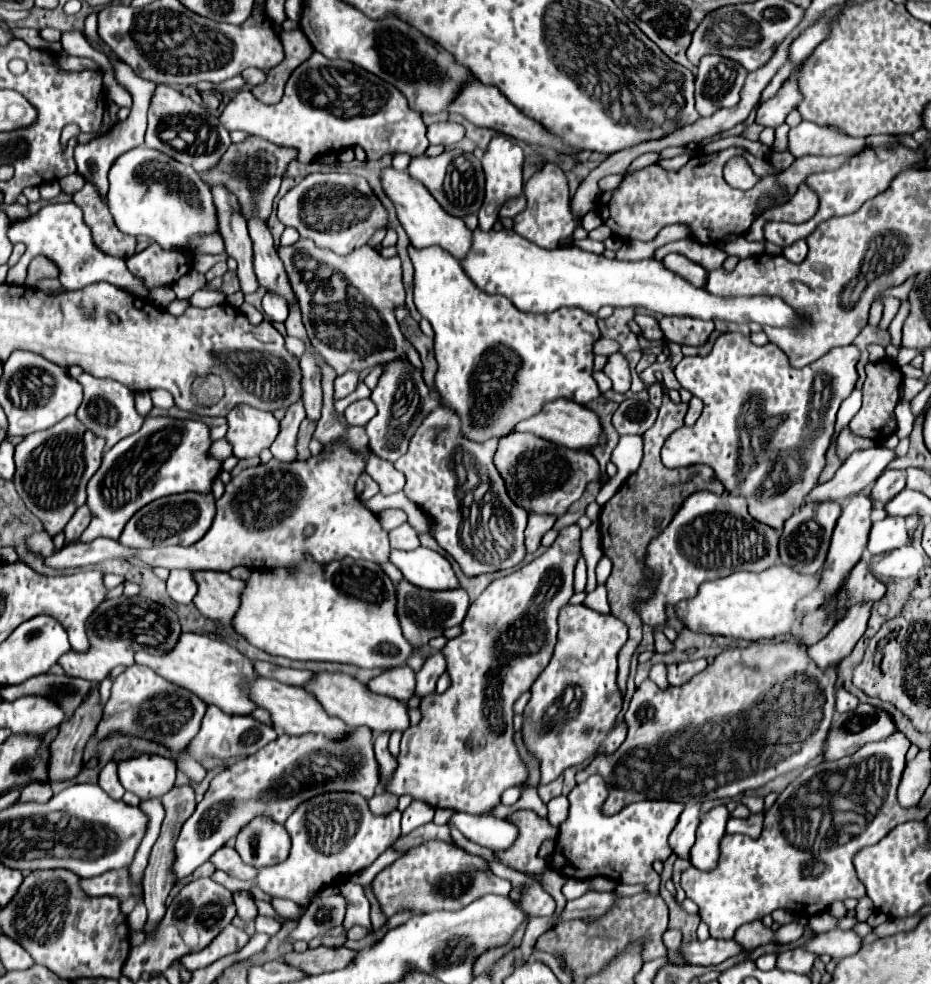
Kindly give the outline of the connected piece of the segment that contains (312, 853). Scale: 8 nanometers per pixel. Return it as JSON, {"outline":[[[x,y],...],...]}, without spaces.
{"outline":[[[326,793],[302,803],[302,807],[298,807],[298,811],[294,811],[286,821],[286,831],[292,839],[288,859],[260,869],[256,881],[242,883],[240,879],[234,879],[218,869],[210,875],[210,879],[228,891],[248,891],[252,885],[258,885],[272,897],[292,899],[302,905],[310,891],[338,885],[360,869],[372,865],[388,847],[392,847],[400,837],[400,811],[392,811],[386,817],[376,817],[370,813],[368,801],[362,799],[362,795]]]}

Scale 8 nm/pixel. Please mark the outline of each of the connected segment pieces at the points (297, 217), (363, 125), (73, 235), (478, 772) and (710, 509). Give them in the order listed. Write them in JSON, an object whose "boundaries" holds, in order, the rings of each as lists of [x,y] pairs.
{"boundaries":[[[[308,173],[280,199],[278,219],[284,225],[294,227],[302,239],[312,239],[316,247],[348,255],[366,245],[378,227],[386,227],[388,215],[364,177],[346,173]]],[[[318,51],[294,69],[280,103],[264,105],[250,91],[240,91],[218,119],[228,131],[240,129],[260,135],[274,145],[298,149],[300,163],[312,163],[322,153],[342,151],[352,145],[362,145],[368,159],[380,159],[384,153],[396,151],[418,157],[430,145],[422,115],[410,109],[406,97],[394,85],[350,61],[326,59]]],[[[72,201],[70,203],[48,203],[30,221],[14,223],[10,227],[10,239],[12,243],[18,243],[18,241],[26,243],[26,253],[13,268],[8,270],[6,281],[9,281],[7,282],[9,285],[23,285],[30,259],[36,255],[46,255],[60,267],[60,283],[68,291],[80,291],[92,283],[104,281],[138,297],[150,295],[150,289],[146,287],[146,283],[140,277],[130,275],[124,259],[106,255],[94,245],[92,233],[82,217],[82,209],[74,205]]],[[[568,525],[568,527],[562,527],[558,531],[558,537],[556,541],[540,555],[536,557],[532,563],[524,565],[522,569],[502,577],[502,579],[496,579],[492,581],[484,593],[470,605],[468,609],[468,615],[462,623],[462,635],[456,637],[456,639],[450,639],[444,649],[442,649],[442,655],[446,659],[446,671],[450,673],[450,679],[452,679],[452,685],[442,693],[442,695],[434,695],[434,697],[426,697],[422,699],[420,703],[420,713],[422,713],[422,721],[414,727],[408,727],[404,733],[402,733],[402,747],[400,747],[400,753],[396,757],[398,761],[398,767],[396,771],[392,773],[392,777],[384,783],[384,791],[386,793],[394,793],[394,795],[412,795],[412,799],[418,799],[418,801],[424,801],[424,803],[430,803],[432,807],[444,807],[444,809],[454,809],[454,811],[466,811],[466,813],[474,813],[474,815],[484,815],[490,807],[498,805],[500,803],[500,795],[504,793],[504,789],[508,787],[514,787],[514,785],[520,785],[526,781],[528,777],[528,771],[524,767],[524,763],[520,761],[518,757],[518,751],[516,751],[516,745],[514,745],[514,729],[512,729],[512,705],[514,701],[530,689],[530,685],[534,683],[534,679],[544,671],[544,667],[548,665],[552,653],[554,653],[554,645],[556,645],[556,633],[558,633],[558,613],[560,609],[570,601],[570,597],[574,595],[574,565],[580,557],[580,527],[578,525]]],[[[698,491],[690,499],[686,499],[686,503],[670,521],[668,529],[662,531],[662,535],[654,537],[654,541],[650,541],[648,557],[646,557],[648,575],[658,575],[660,581],[654,597],[638,605],[640,619],[652,627],[662,627],[666,621],[666,613],[664,613],[666,603],[676,605],[682,599],[694,597],[698,587],[706,581],[714,581],[736,571],[762,571],[772,567],[774,563],[778,563],[778,533],[772,527],[766,527],[758,521],[754,521],[754,563],[752,563],[752,517],[746,511],[746,499],[732,497],[728,493],[718,497],[710,491]]]]}

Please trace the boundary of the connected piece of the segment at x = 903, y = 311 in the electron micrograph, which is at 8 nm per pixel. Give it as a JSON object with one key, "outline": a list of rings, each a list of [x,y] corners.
{"outline":[[[906,299],[901,303],[896,316],[893,318],[893,320],[889,325],[888,331],[891,336],[891,344],[894,346],[897,347],[901,346],[902,327],[906,317],[908,316],[909,309],[910,309],[910,304],[908,299]]]}

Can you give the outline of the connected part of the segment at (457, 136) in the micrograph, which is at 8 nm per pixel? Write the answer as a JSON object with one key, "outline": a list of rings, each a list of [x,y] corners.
{"outline":[[[438,121],[428,125],[428,139],[432,145],[452,145],[464,137],[464,125],[456,121]]]}

